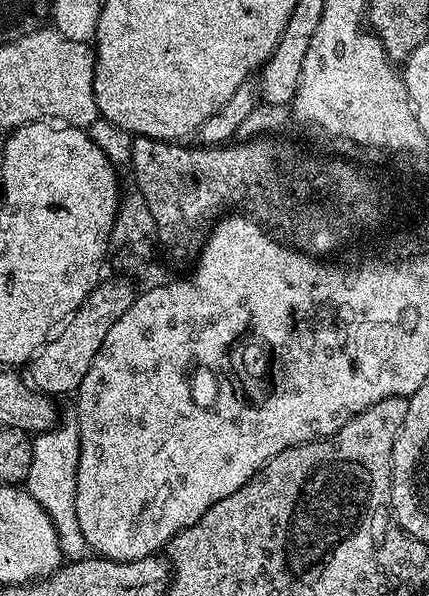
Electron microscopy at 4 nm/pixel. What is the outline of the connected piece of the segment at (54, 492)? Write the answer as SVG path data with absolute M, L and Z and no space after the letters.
M62 420L56 429L48 429L33 437L33 454L31 455L31 471L27 488L47 511L51 523L57 532L61 556L65 559L81 559L90 552L89 544L83 539L83 531L79 531L79 515L75 515L75 491L77 490L77 468L81 454L81 433L77 430L76 420Z

